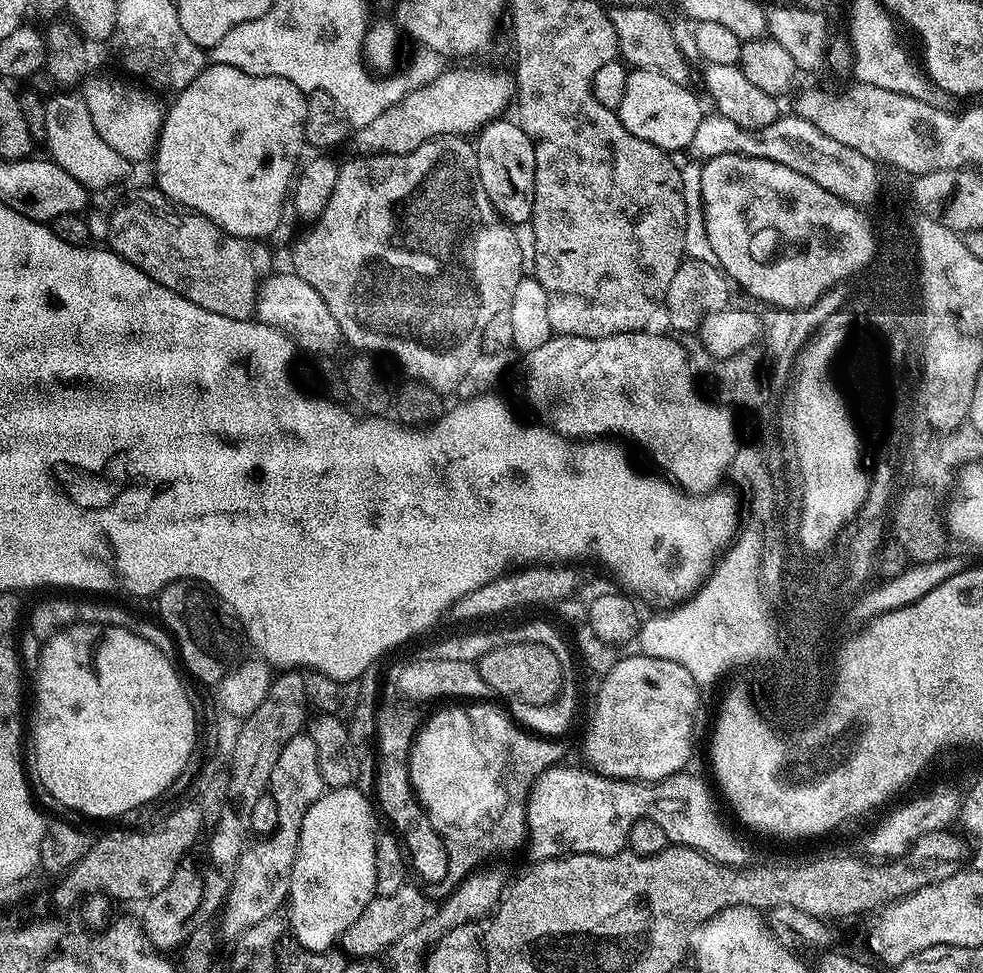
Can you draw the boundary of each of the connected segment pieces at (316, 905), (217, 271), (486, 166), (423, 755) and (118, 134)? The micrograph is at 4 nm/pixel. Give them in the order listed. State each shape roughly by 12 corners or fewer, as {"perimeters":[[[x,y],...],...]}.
{"perimeters":[[[355,786],[302,818],[286,924],[329,951],[376,895],[377,813]],[[138,189],[111,251],[202,310],[253,319],[267,243]],[[515,119],[487,121],[474,147],[496,213],[531,221],[536,169]],[[480,708],[419,725],[408,773],[448,855],[443,901],[528,839],[561,741]],[[93,74],[94,129],[131,162],[153,155],[165,109],[135,83]]]}

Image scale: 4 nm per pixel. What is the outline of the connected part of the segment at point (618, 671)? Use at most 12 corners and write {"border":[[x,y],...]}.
{"border":[[635,654],[599,681],[591,767],[655,782],[694,756],[702,688]]}

